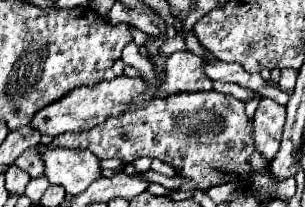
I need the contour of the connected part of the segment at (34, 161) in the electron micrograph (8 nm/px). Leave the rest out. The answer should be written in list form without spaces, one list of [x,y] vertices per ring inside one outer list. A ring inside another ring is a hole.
[[[30,147],[28,151],[24,151],[16,161],[16,167],[20,167],[22,171],[26,171],[30,177],[40,177],[44,175],[44,163],[40,163],[40,155],[36,147]]]

